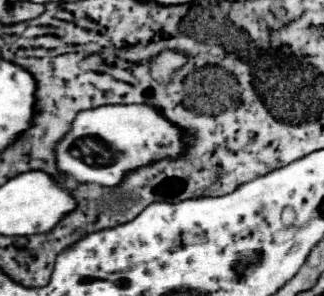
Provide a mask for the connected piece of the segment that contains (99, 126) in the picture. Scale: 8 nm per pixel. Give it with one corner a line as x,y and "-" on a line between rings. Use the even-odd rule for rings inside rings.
102,105
80,111
72,123
70,133
56,147
60,171
70,173
80,183
98,183
106,187
118,185
122,177
134,169
142,169
166,157
182,157
182,153
186,153
186,133
182,133
182,127
166,121
166,117
162,117
162,113
158,113
158,109
152,105

